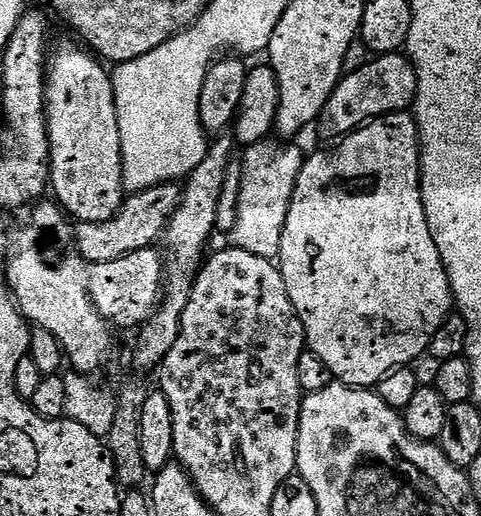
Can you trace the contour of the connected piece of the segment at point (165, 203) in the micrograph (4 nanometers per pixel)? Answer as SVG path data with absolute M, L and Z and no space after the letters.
M177 182L156 184L153 188L126 195L121 209L107 222L78 223L74 227L73 238L86 265L115 262L115 258L123 258L135 250L154 247L162 239L171 214L175 214L179 206L181 190L182 185Z

